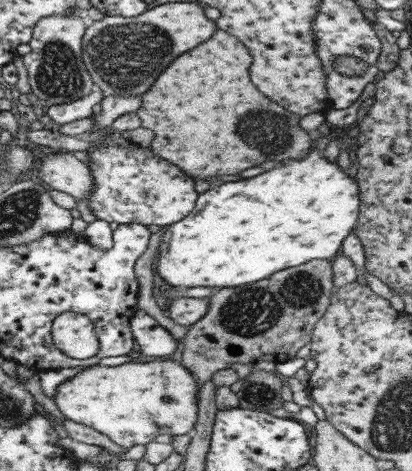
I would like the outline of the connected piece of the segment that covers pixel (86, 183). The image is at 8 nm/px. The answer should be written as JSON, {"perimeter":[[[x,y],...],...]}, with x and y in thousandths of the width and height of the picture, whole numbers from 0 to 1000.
{"perimeter":[[[172,323],[109,331],[90,369],[90,380],[124,401],[163,410],[184,425],[182,444],[204,471],[221,473],[233,467],[211,433],[211,414],[228,393],[218,357],[184,338]]]}

